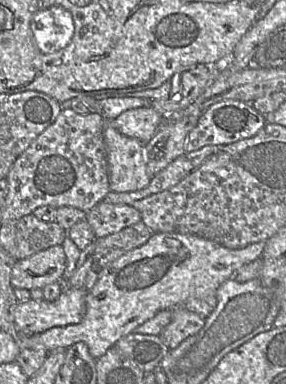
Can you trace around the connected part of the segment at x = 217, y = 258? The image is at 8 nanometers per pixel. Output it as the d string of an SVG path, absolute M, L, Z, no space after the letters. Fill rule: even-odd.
M155 233L142 246L135 248L104 267L94 287L86 293L86 309L78 324L53 327L43 333L32 334L31 344L48 352L66 350L72 345L83 342L91 356L98 359L123 337L133 333L137 327L155 317L159 312L184 305L192 298L214 294L217 289L245 265L260 258L265 241L249 244L240 249L229 249L220 244L198 236Z

